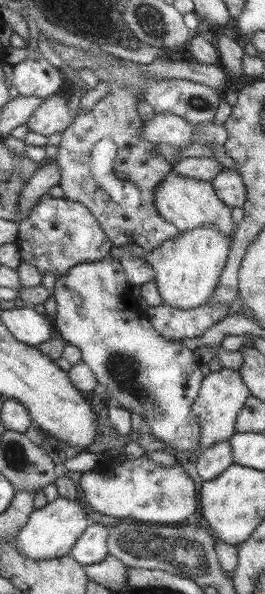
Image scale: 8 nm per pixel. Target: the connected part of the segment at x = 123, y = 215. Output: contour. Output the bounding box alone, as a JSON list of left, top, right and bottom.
[48,39,224,251]

